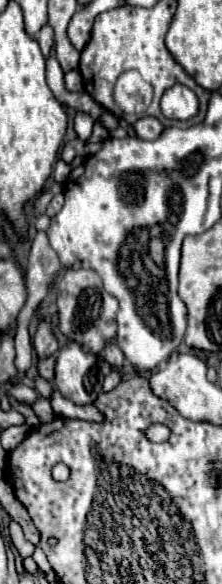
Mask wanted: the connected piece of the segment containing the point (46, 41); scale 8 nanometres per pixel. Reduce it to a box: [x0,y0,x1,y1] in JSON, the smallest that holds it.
[37,25,53,57]

